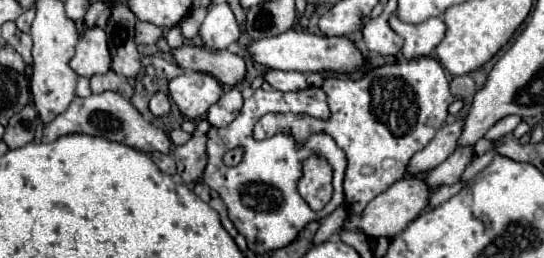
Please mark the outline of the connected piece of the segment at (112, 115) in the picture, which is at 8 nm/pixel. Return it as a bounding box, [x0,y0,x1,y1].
[43,91,171,153]

